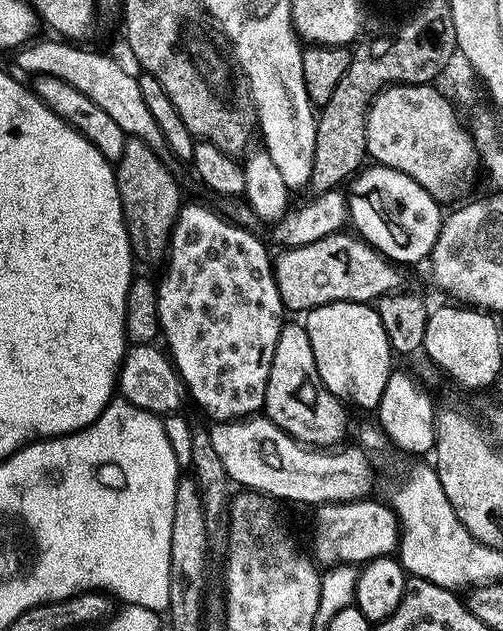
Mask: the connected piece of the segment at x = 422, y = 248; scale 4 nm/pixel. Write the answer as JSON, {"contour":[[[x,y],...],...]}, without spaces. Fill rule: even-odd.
{"contour":[[[369,166],[352,181],[347,195],[349,218],[352,227],[357,227],[356,235],[376,248],[385,259],[404,266],[432,257],[439,242],[443,208],[419,182],[399,170]]]}

